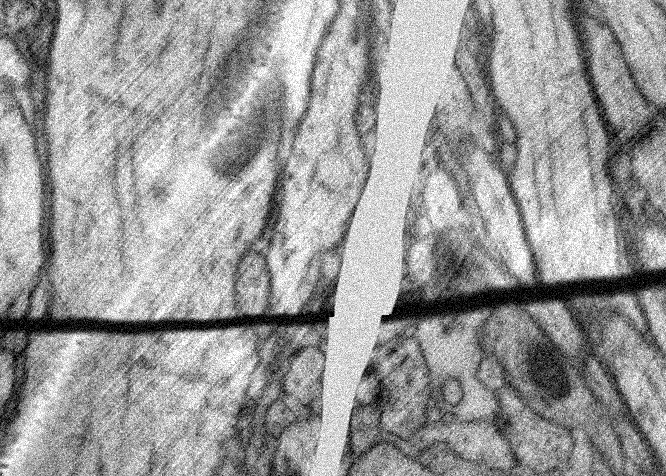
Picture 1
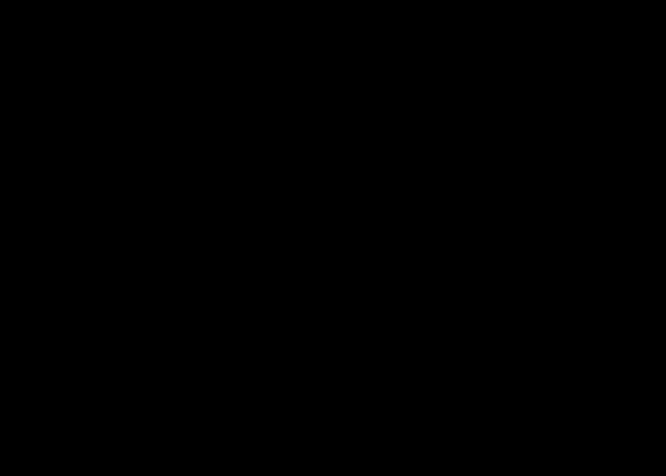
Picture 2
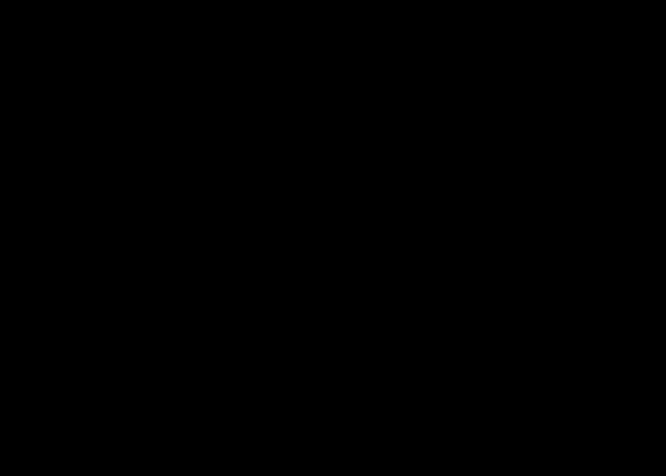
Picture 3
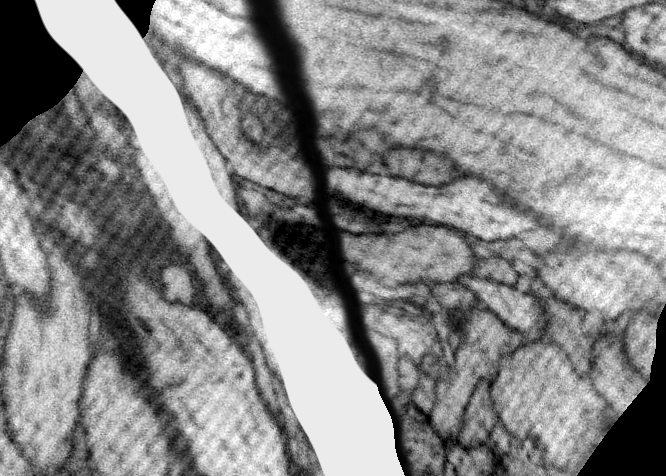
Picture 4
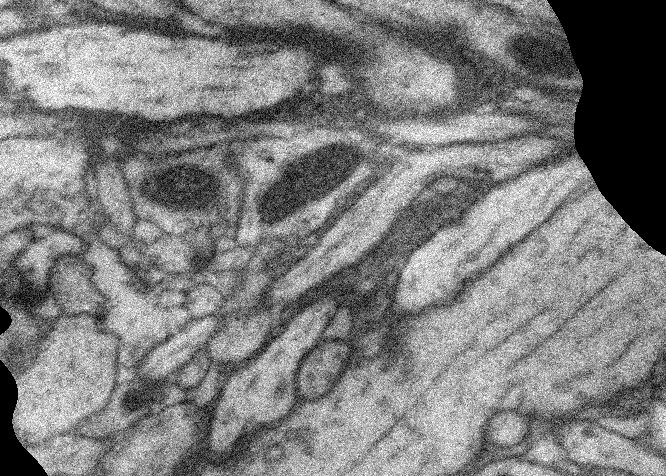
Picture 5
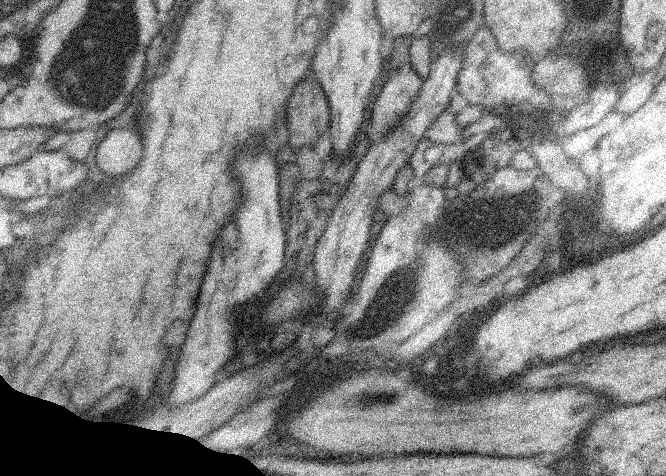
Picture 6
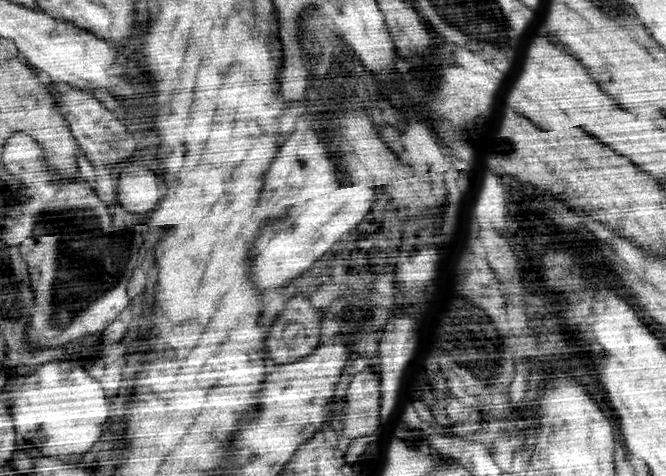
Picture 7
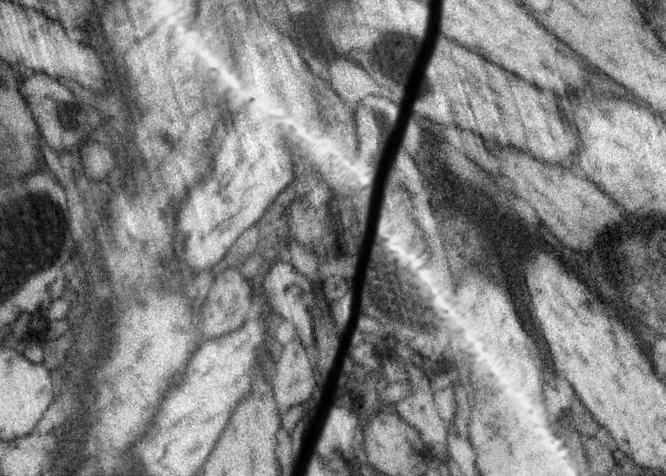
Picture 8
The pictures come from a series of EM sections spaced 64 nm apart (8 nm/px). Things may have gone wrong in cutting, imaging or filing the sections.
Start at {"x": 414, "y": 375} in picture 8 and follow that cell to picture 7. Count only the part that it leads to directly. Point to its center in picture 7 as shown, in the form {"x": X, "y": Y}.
{"x": 473, "y": 456}

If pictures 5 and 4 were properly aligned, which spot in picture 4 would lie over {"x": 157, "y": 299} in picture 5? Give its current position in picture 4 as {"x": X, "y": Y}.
{"x": 461, "y": 329}

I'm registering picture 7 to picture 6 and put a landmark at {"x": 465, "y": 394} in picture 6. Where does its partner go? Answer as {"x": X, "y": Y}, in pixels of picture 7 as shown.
{"x": 564, "y": 191}

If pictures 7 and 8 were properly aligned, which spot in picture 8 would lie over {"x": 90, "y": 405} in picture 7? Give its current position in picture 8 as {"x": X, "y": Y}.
{"x": 32, "y": 387}

